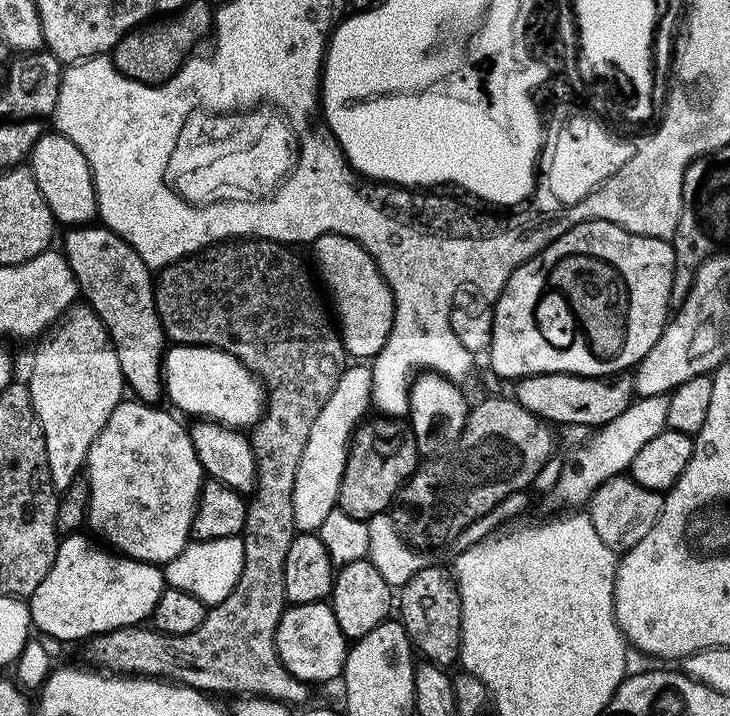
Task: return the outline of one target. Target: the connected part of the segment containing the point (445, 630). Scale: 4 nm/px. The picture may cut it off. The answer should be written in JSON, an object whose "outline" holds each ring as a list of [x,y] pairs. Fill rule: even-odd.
{"outline":[[[432,562],[425,563],[408,582],[398,588],[398,619],[410,638],[413,649],[429,664],[449,666],[460,659],[462,606],[460,589],[453,573]]]}

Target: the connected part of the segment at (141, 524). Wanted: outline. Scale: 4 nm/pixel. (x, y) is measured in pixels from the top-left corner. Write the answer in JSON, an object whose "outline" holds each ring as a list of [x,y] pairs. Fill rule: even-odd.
{"outline":[[[126,398],[114,408],[110,414],[110,420],[103,426],[90,446],[90,454],[87,455],[87,462],[84,467],[85,475],[88,474],[88,522],[91,528],[105,540],[115,551],[121,555],[129,556],[134,560],[142,560],[148,563],[154,563],[158,566],[172,561],[186,548],[191,539],[192,524],[194,514],[197,510],[197,502],[200,500],[201,490],[206,480],[206,473],[198,460],[198,454],[194,450],[193,440],[189,436],[189,427],[182,424],[169,409],[157,405],[144,404],[135,398]]]}

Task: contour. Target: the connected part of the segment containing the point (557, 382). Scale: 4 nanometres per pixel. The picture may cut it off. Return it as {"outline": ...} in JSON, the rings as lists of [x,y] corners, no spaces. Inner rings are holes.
{"outline":[[[627,371],[614,372],[611,376],[575,376],[569,372],[547,372],[523,376],[515,381],[514,399],[539,420],[547,420],[553,426],[573,423],[588,426],[592,430],[609,424],[634,399],[634,380]]]}

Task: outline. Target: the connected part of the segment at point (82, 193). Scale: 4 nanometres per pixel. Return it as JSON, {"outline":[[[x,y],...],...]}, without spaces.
{"outline":[[[55,130],[45,132],[32,147],[30,167],[38,182],[38,190],[42,190],[42,198],[46,198],[46,206],[50,206],[52,219],[57,225],[83,226],[97,219],[96,183],[92,171],[82,150],[78,150],[70,138]]]}

